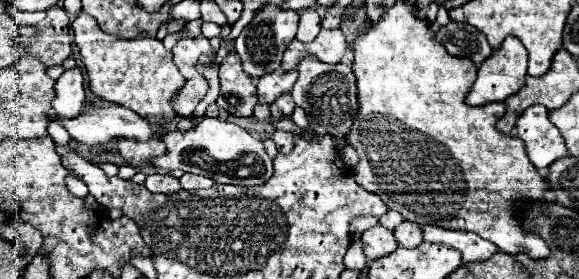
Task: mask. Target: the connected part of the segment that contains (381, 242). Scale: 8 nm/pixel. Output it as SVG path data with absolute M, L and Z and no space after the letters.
M383 225L367 229L363 233L361 241L363 241L363 251L365 251L365 255L367 255L369 261L385 257L385 255L393 253L399 247L397 241L395 241L395 237L393 237L393 231L385 229Z

